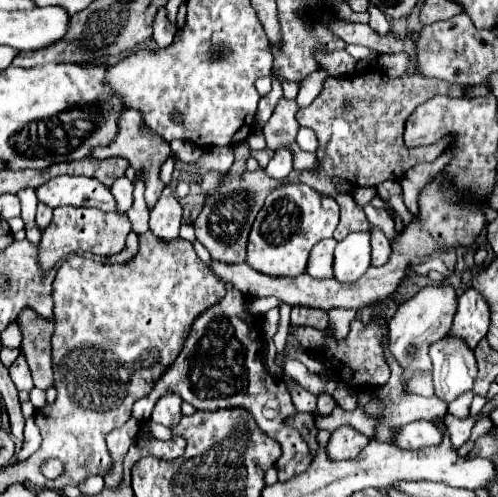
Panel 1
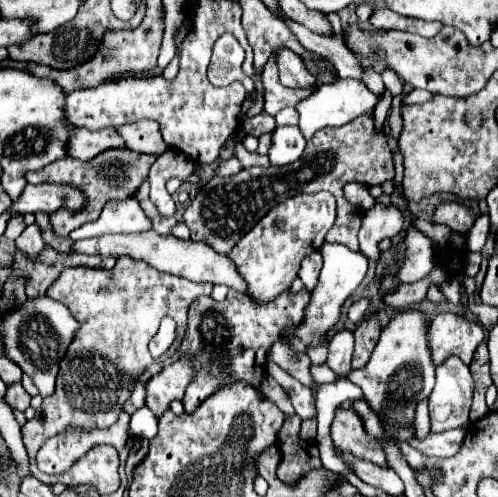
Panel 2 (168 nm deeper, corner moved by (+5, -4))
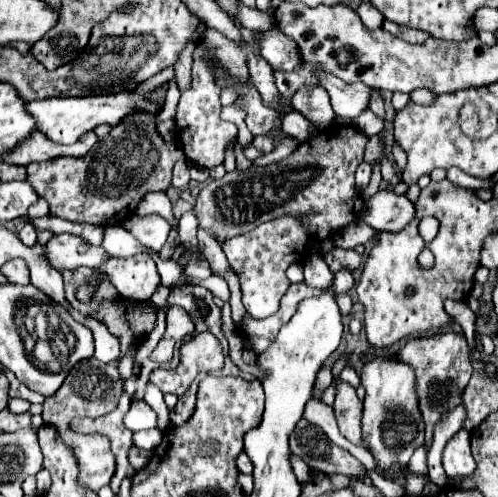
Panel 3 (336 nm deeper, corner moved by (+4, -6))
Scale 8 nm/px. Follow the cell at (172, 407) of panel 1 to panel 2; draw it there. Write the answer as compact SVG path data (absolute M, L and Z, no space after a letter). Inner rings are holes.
M179 359L175 365L167 365L147 383L147 407L155 413L155 417L161 417L165 411L169 411L169 403L173 399L183 397L191 377L193 371L189 361Z

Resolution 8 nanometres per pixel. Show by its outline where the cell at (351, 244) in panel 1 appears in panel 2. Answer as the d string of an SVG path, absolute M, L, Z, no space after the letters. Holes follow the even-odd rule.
M323 243L321 255L323 255L325 263L323 263L323 269L319 275L319 285L311 293L311 303L305 311L305 319L299 323L299 327L293 333L295 339L291 341L291 345L297 351L305 351L305 345L309 345L309 343L319 343L335 327L335 323L339 319L341 305L345 303L345 299L351 293L355 293L355 289L361 285L361 281L367 273L367 257L361 251L353 251L345 245Z

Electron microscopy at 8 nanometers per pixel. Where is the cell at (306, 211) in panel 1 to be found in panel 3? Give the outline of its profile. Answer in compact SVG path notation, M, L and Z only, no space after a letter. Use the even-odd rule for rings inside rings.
M292 215L272 219L272 221L256 227L250 233L236 235L236 237L222 241L222 251L226 253L230 267L240 277L242 303L250 317L264 319L278 311L280 299L286 293L286 289L290 287L286 269L292 263L298 263L306 257L306 253L308 253L306 243L308 243L308 233L302 229L300 219L294 219Z

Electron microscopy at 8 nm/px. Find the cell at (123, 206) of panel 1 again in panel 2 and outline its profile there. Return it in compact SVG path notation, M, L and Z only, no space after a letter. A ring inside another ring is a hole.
M129 197L129 201L109 201L109 205L105 205L97 221L81 225L79 229L71 231L69 237L77 241L107 233L141 233L149 229L151 221L145 217L139 203L133 197Z

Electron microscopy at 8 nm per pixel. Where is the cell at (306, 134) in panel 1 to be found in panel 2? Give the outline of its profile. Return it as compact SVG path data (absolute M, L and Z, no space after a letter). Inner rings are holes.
M337 79L335 83L329 85L319 85L319 89L303 99L295 109L299 111L299 129L303 133L303 137L309 141L313 137L315 131L325 127L341 127L353 119L357 119L359 115L371 111L377 105L379 97L375 93L371 93L363 81L359 79Z

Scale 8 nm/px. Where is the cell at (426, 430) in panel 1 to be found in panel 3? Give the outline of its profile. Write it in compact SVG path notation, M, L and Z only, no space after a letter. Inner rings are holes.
M458 431L458 435L454 435L454 439L448 441L444 449L442 465L450 479L466 477L474 473L476 463L470 451L470 433L468 431Z

